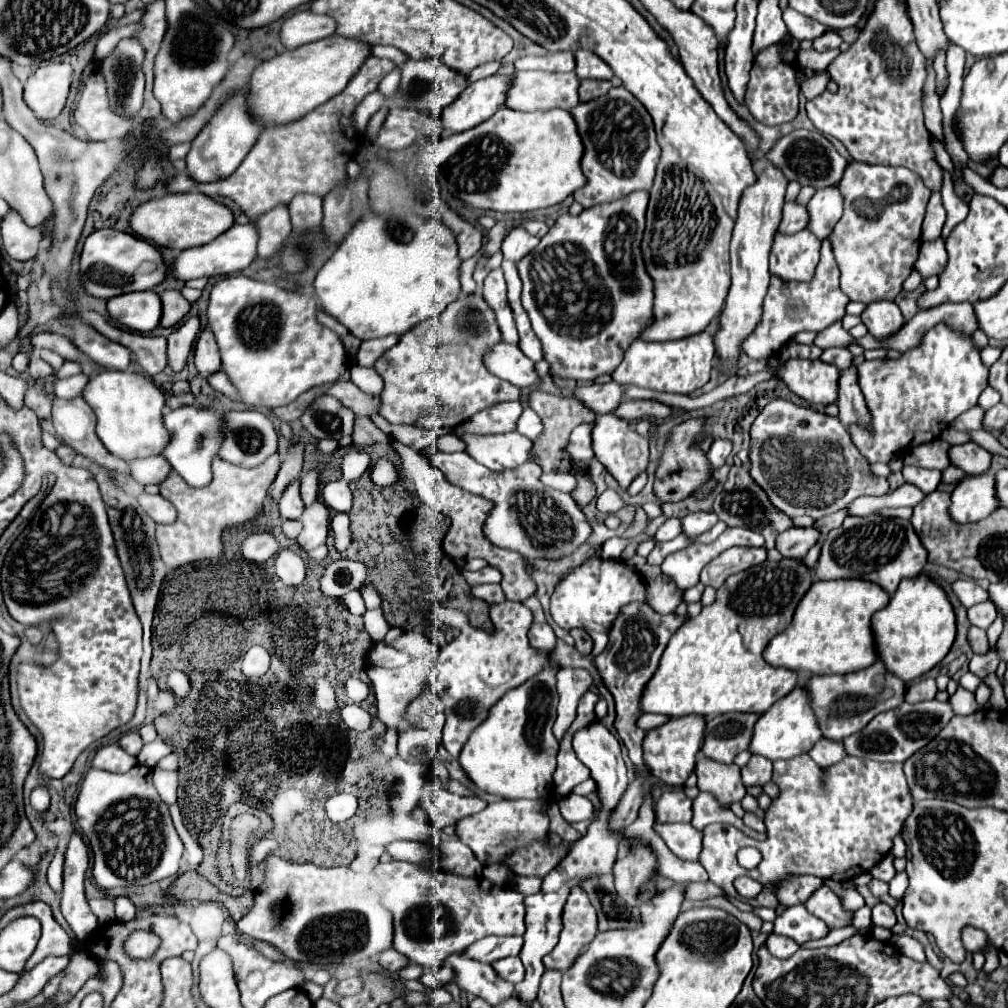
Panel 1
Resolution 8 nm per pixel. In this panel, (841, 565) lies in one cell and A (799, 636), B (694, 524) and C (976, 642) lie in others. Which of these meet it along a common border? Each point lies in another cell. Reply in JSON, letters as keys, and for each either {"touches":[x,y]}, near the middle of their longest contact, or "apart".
{"A":{"touches":[856,578]},"B":"apart","C":"apart"}

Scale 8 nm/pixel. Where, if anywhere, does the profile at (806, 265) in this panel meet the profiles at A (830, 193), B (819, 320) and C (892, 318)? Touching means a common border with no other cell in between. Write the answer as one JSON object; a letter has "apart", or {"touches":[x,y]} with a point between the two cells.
{"A":{"touches":[814,234]},"B":{"touches":[800,281]},"C":"apart"}

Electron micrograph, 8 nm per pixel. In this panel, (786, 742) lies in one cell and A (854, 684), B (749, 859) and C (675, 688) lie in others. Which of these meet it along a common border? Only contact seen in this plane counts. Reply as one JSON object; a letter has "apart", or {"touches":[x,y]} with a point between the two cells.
{"A":{"touches":[811,709]},"B":"apart","C":{"touches":[778,699]}}

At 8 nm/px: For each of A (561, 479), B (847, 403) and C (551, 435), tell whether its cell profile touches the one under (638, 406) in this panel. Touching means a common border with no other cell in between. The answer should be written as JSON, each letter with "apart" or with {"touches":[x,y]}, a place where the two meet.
{"A":"apart","B":"apart","C":"apart"}

